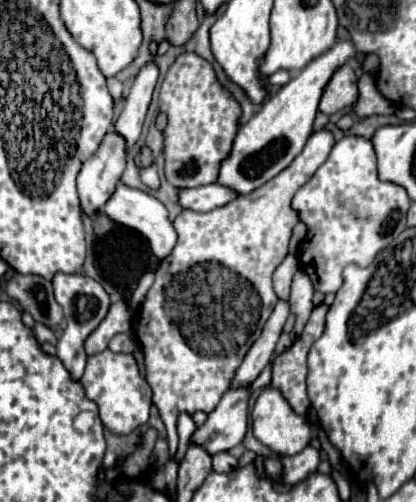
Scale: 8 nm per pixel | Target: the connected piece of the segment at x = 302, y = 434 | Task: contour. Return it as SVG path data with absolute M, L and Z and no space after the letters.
M274 387L264 389L252 407L252 433L260 443L264 443L266 447L270 447L274 453L280 453L280 455L300 453L312 439L308 417L294 413L290 403Z

